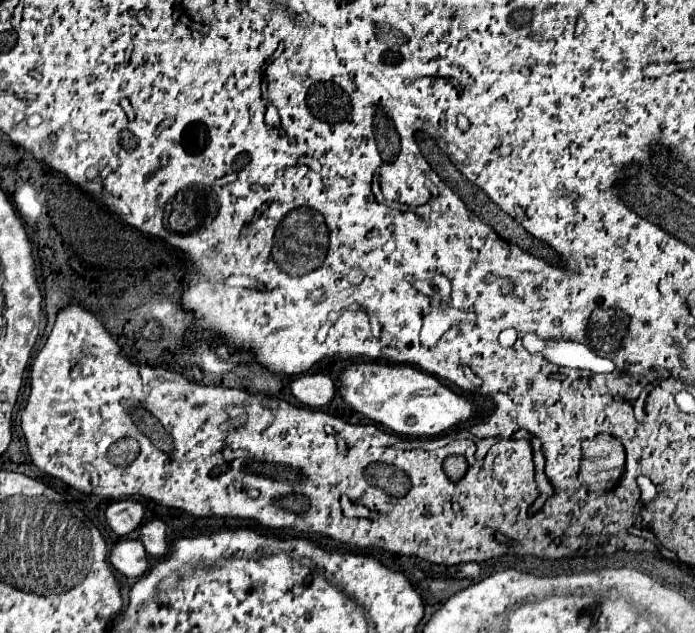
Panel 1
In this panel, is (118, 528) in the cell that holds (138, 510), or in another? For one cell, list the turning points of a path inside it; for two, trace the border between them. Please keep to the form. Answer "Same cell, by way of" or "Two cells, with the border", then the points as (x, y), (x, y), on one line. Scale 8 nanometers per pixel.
Same cell, by way of (132, 524)

